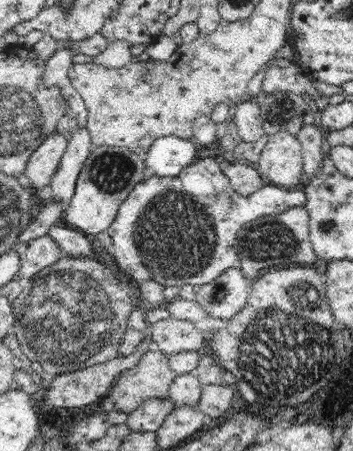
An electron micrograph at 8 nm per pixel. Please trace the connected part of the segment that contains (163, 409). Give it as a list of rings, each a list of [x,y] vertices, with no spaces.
[[[169,397],[150,398],[128,416],[126,423],[133,431],[157,432],[174,408],[176,405]]]

